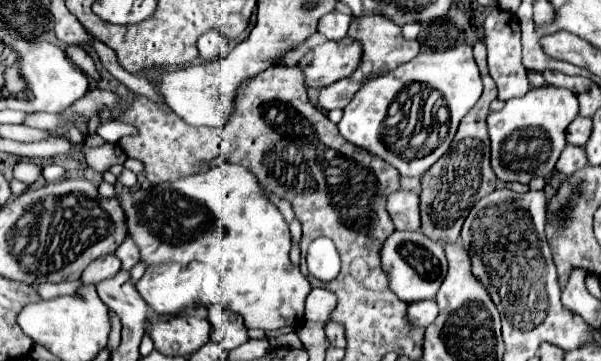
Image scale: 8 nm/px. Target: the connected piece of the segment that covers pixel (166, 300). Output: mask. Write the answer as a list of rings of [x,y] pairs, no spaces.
[[[167,262],[167,264],[155,264],[145,270],[139,282],[135,282],[137,292],[141,298],[147,302],[147,306],[157,312],[157,314],[175,314],[195,302],[199,302],[199,292],[201,292],[201,278],[199,278],[199,262],[191,264],[177,264],[177,262]]]

